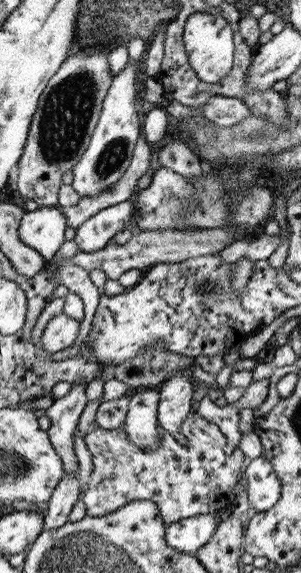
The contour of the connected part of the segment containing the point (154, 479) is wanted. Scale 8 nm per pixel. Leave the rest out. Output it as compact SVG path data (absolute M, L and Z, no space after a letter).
M192 410L179 431L189 439L188 447L182 447L159 426L159 447L143 449L130 440L125 424L114 430L90 430L84 440L92 454L94 470L82 494L86 514L106 516L129 502L139 500L155 502L167 525L191 516L233 512L238 477L244 475L248 459L238 446L231 455L226 455L227 436L197 410Z

